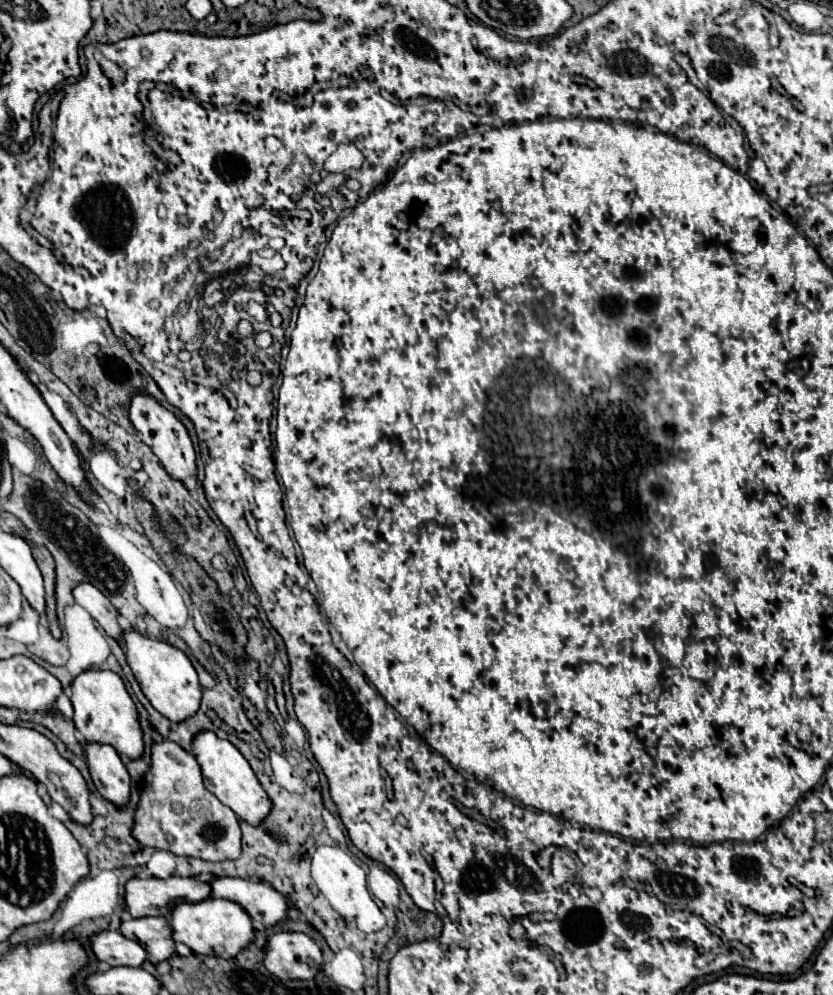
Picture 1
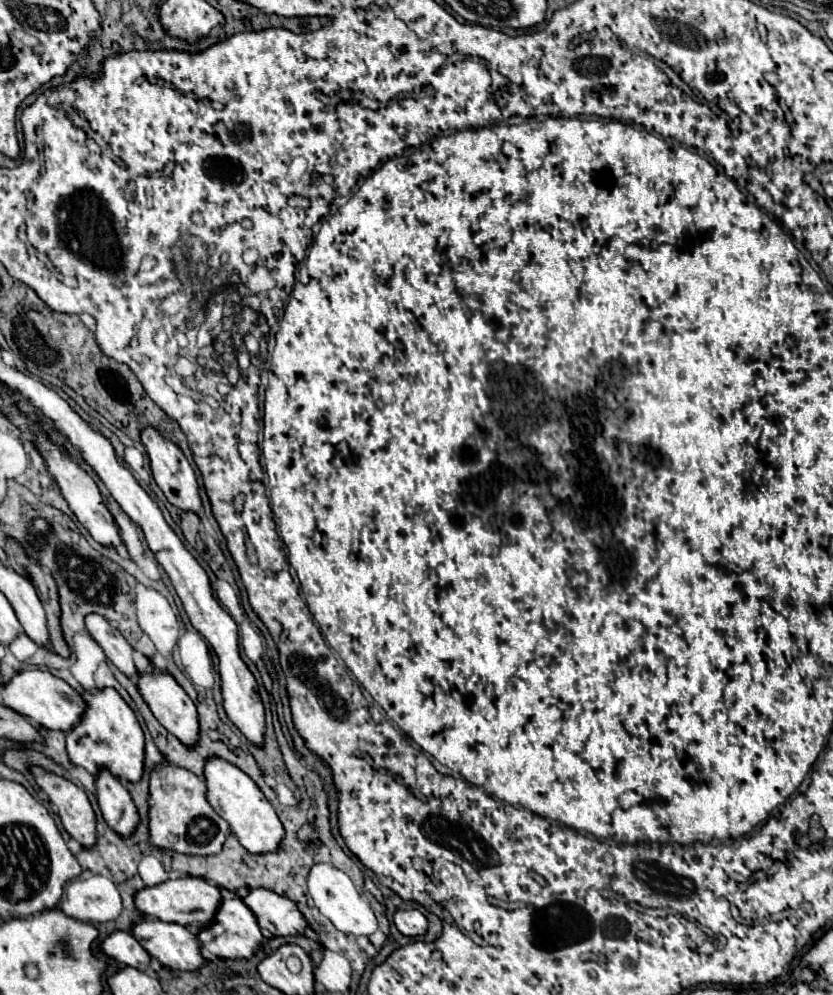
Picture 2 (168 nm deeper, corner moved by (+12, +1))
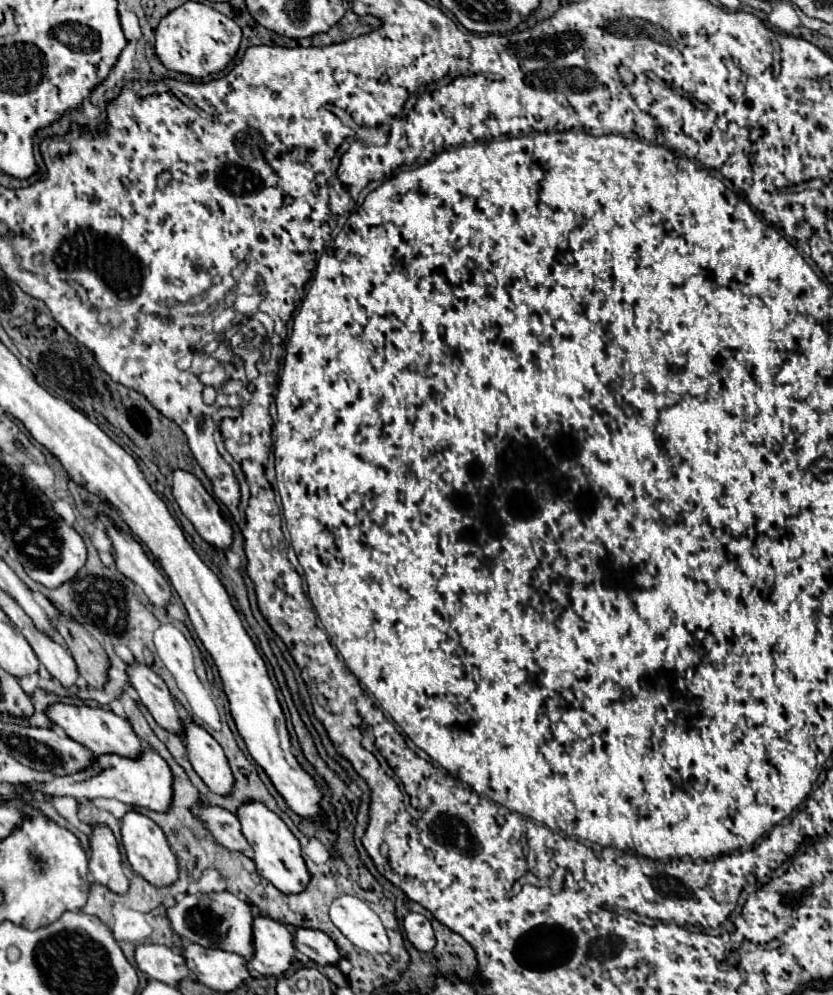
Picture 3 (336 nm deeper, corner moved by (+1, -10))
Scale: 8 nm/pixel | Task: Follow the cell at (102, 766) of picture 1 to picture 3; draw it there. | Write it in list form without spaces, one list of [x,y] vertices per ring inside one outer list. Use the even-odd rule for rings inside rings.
[[[129,808],[125,816],[121,818],[121,836],[123,836],[123,846],[127,852],[127,858],[137,874],[141,874],[145,880],[157,886],[167,886],[177,880],[177,860],[175,854],[171,852],[163,830],[145,814],[137,812],[135,808]]]

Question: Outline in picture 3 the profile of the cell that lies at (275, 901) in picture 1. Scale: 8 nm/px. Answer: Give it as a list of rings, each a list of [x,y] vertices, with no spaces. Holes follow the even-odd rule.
[[[295,928],[293,946],[295,946],[297,952],[309,956],[311,960],[315,960],[321,966],[337,964],[337,960],[341,958],[339,948],[335,946],[335,942],[321,930]]]

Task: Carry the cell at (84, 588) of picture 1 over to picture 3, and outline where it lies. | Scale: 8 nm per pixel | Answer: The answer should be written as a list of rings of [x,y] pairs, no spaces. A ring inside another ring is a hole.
[[[135,660],[127,662],[127,676],[157,724],[173,734],[179,734],[183,730],[183,724],[175,712],[171,692],[165,686],[163,678],[155,674],[147,664],[139,664]]]

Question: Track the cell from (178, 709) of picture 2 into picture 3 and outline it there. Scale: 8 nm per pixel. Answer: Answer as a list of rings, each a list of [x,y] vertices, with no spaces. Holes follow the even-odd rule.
[[[183,722],[183,740],[193,770],[215,794],[229,794],[233,776],[219,742],[197,722]]]

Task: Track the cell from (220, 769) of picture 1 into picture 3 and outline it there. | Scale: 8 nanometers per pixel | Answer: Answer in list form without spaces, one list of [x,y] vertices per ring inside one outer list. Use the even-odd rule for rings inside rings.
[[[259,800],[243,802],[237,810],[237,818],[241,822],[243,836],[251,844],[253,860],[255,860],[255,866],[257,866],[259,874],[263,878],[267,878],[271,884],[275,884],[281,892],[287,892],[287,894],[301,892],[307,886],[311,876],[309,876],[307,866],[303,862],[299,840],[289,830],[289,826],[275,812],[271,812],[265,804],[261,804]]]

